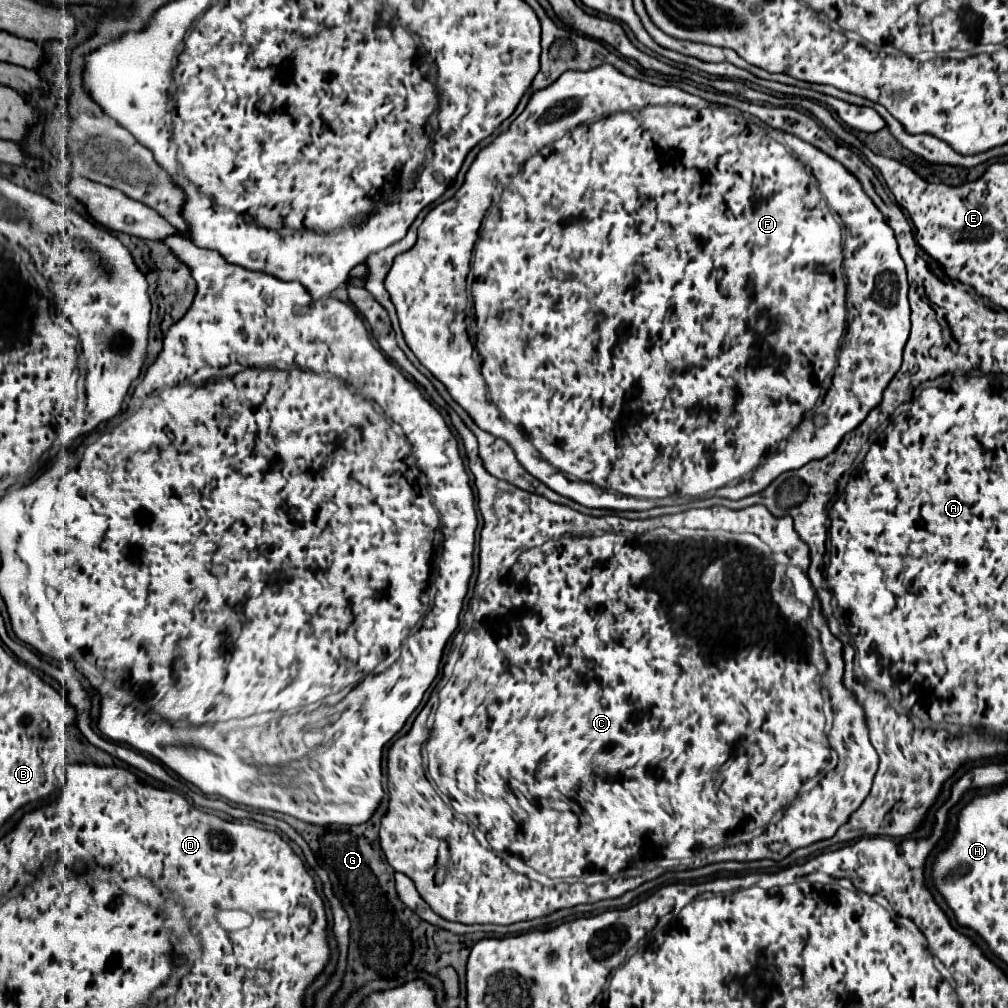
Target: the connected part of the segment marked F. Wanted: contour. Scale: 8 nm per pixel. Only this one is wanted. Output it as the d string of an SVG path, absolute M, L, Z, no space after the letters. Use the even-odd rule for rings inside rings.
M604 64L604 66L600 66L596 70L588 70L588 72L580 72L580 70L576 72L574 70L574 72L562 74L552 86L546 86L544 90L538 90L532 94L526 110L510 124L510 128L506 132L502 132L492 144L488 144L486 148L480 150L480 154L472 162L470 170L466 172L466 180L464 180L462 188L454 194L454 198L450 198L450 200L446 200L446 202L442 202L430 210L430 214L424 218L424 222L417 230L416 244L408 252L398 254L394 258L394 264L384 278L384 286L392 298L392 304L396 306L400 328L404 332L404 340L410 346L410 350L416 354L416 358L446 386L450 396L470 414L470 418L484 432L500 436L512 446L512 450L516 452L516 458L532 476L536 476L540 482L544 482L554 492L558 492L566 498L572 498L574 502L588 506L588 508L643 511L654 508L654 506L686 504L690 500L704 498L704 496L711 494L720 498L738 500L738 498L744 498L744 496L750 496L750 494L764 490L764 486L768 486L784 470L800 468L806 462L824 458L826 454L836 450L836 446L840 444L844 434L852 432L868 416L868 412L880 404L884 388L894 378L894 374L900 370L902 350L904 350L904 344L906 344L908 334L910 334L910 306L908 306L906 294L904 294L904 298L900 298L900 270L906 272L904 262L898 254L898 244L896 244L892 228L884 222L884 216L874 206L874 202L868 198L868 194L864 192L858 178L852 172L848 172L838 160L834 160L826 152L818 150L816 146L812 146L812 144L808 144L808 142L804 142L804 140L800 140L788 132L770 128L766 124L762 124L762 126L756 124L750 114L746 114L738 108L712 104L712 102L702 100L698 96L692 96L692 94L688 94L680 88L674 88L674 86L654 86L650 82L624 76L614 66ZM492 198L500 198L498 206L486 214L488 206L492 204ZM834 212L840 214L842 224L836 222ZM844 256L846 256L846 268L842 266ZM470 262L472 262L474 280L470 286L472 304L468 310L466 308L468 306L468 282L466 282L466 278L468 278ZM816 414L826 416L826 426L814 424Z

